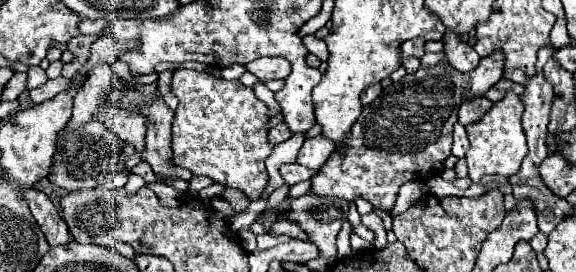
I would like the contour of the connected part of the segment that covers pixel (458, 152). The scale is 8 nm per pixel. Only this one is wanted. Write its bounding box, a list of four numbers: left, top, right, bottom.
[452,122,468,158]

